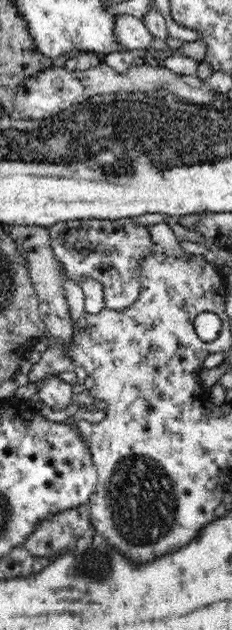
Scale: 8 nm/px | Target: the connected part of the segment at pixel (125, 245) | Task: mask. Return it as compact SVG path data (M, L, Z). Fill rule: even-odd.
M132 218L120 220L71 220L55 224L48 229L52 249L56 260L64 268L67 278L79 284L81 278L98 280L104 288L104 306L111 309L123 309L134 303L138 296L138 260L144 255L149 256L158 251L149 229L137 226Z

